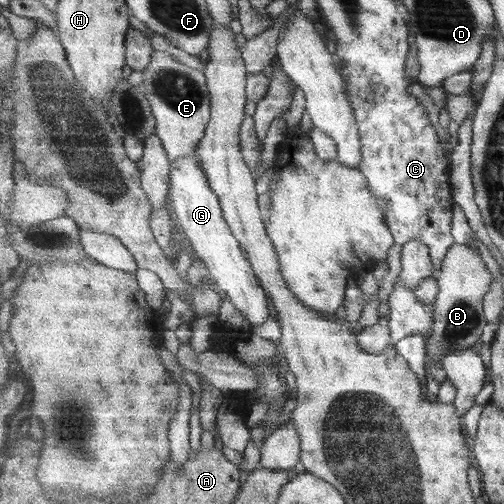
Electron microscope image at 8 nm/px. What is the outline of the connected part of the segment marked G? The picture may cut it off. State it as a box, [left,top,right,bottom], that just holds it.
[170,152,271,330]

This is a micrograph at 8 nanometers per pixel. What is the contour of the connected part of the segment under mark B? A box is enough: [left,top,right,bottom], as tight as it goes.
[426,242,495,364]

